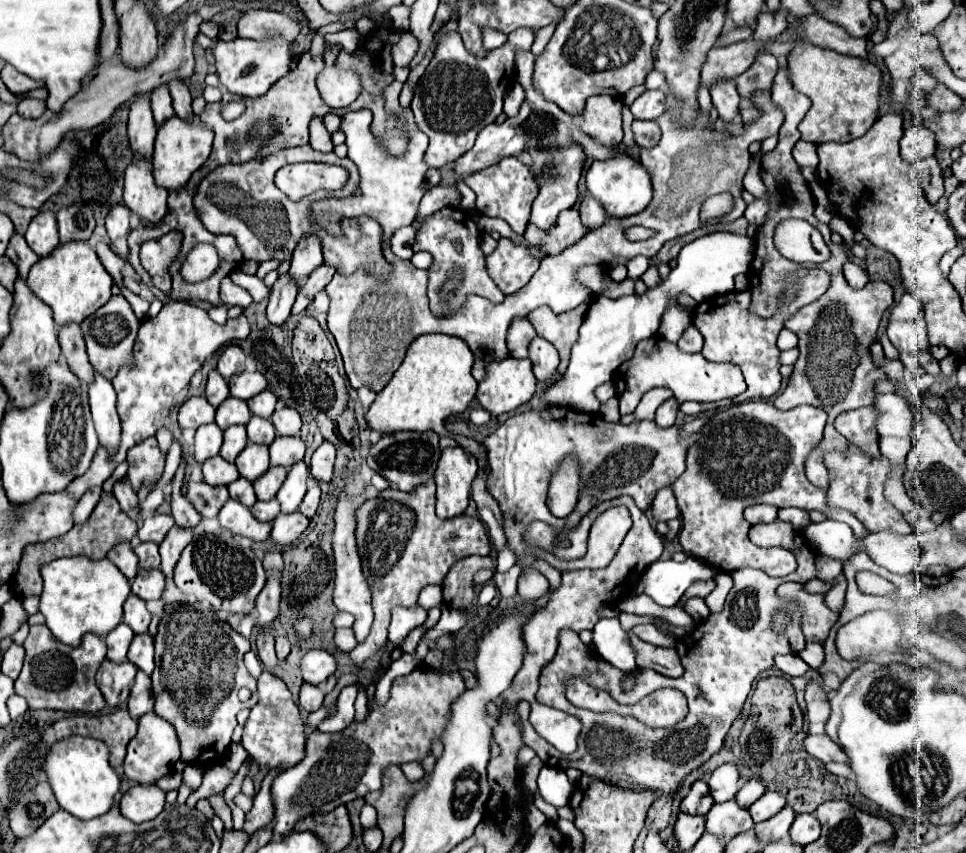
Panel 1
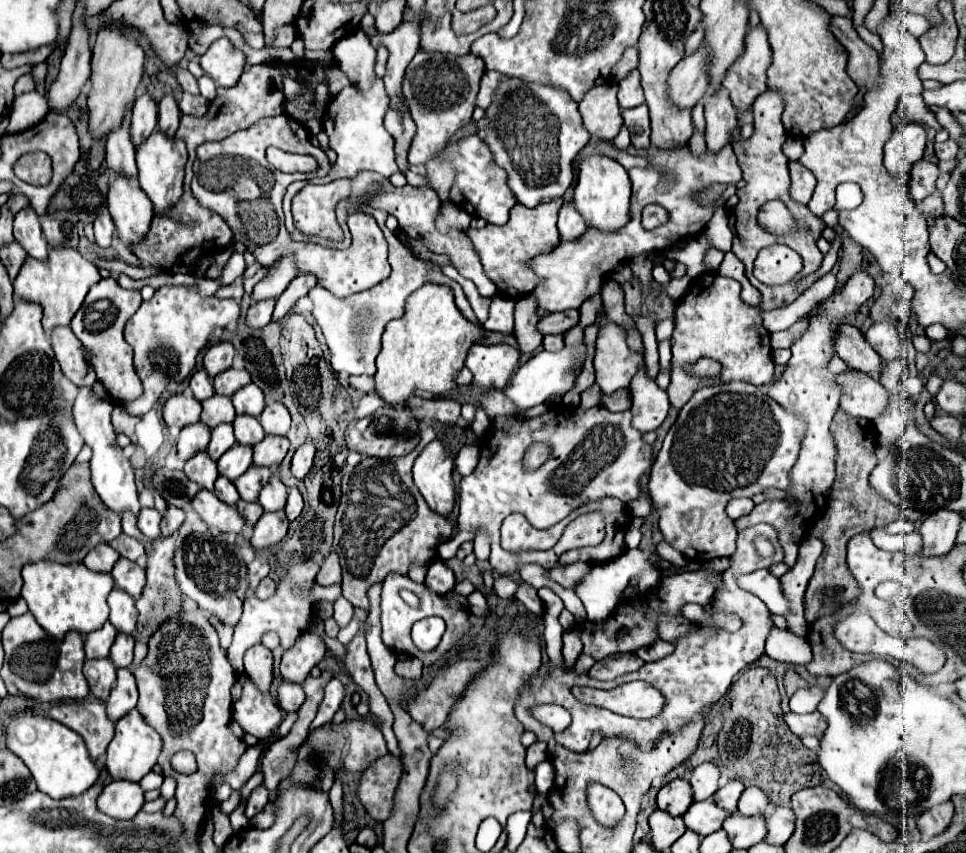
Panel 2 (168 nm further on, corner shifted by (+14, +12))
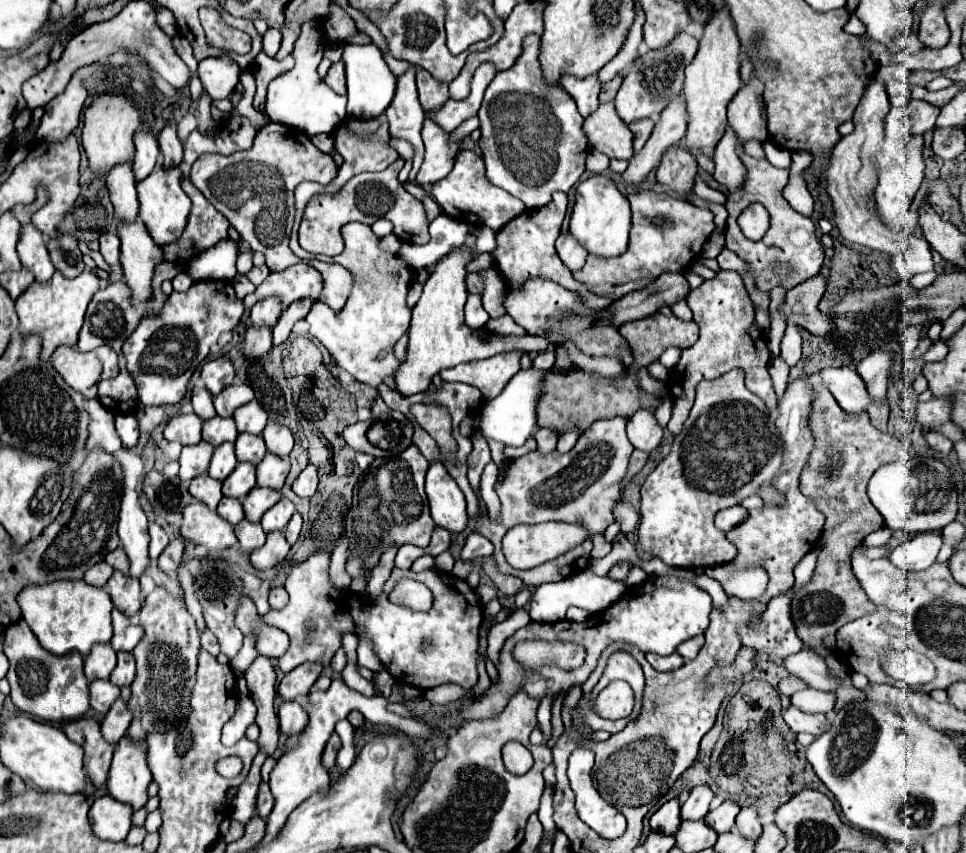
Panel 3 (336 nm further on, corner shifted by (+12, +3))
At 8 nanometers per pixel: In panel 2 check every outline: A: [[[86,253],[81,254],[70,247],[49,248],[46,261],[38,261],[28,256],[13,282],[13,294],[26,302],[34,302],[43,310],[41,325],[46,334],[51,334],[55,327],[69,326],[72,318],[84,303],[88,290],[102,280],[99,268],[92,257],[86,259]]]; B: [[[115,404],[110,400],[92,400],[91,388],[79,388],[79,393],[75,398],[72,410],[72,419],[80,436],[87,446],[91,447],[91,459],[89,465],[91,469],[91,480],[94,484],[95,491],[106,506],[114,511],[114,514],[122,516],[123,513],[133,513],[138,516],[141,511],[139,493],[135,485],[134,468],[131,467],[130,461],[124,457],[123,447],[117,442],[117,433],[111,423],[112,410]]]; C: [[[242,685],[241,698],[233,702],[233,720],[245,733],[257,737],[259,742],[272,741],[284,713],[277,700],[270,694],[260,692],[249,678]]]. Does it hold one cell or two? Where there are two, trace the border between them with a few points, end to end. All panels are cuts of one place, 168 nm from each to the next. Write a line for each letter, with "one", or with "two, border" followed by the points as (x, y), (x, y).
A: one
B: one
C: one

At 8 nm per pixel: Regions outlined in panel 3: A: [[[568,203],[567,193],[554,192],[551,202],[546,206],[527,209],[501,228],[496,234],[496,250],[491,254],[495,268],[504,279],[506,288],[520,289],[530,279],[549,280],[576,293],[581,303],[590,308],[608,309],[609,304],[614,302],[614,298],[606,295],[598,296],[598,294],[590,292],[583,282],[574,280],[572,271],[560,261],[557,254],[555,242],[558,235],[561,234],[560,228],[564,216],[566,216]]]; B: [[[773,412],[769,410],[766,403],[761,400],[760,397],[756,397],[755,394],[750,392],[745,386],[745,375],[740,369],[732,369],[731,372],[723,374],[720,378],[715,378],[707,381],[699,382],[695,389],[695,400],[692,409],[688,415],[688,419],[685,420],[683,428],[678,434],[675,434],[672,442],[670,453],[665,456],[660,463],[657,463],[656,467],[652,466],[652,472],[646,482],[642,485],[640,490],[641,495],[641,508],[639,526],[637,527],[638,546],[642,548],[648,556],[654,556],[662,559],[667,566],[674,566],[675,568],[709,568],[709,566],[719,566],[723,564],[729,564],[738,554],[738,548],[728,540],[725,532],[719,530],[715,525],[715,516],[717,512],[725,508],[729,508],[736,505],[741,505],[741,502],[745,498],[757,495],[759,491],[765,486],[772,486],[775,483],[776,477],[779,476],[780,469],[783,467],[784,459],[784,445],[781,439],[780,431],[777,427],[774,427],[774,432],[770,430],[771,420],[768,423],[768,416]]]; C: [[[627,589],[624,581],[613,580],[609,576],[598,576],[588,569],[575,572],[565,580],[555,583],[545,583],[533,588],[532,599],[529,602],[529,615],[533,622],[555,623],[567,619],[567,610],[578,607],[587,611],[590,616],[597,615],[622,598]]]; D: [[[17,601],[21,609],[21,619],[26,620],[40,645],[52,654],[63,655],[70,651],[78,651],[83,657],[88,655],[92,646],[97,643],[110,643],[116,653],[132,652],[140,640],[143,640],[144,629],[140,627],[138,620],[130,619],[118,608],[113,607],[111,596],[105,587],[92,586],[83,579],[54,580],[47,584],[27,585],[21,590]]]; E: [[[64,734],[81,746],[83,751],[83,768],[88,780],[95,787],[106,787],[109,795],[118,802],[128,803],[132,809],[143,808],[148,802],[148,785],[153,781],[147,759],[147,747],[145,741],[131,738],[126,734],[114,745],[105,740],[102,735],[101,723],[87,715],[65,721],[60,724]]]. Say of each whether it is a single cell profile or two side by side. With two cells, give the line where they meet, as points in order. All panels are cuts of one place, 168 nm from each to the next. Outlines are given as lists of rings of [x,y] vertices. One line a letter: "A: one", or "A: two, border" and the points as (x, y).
A: one
B: one
C: one
D: two, border (113, 607), (110, 612), (112, 634), (108, 640), (109, 642)
E: two, border (115, 751), (110, 760), (104, 782), (105, 786)

